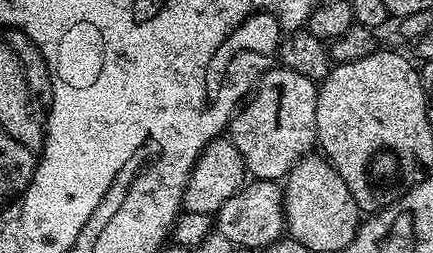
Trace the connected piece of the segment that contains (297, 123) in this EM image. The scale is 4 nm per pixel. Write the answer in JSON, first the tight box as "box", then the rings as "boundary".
{"box":[226,65,317,180],"boundary":[[[273,65],[260,76],[250,98],[226,128],[232,144],[242,153],[242,161],[252,179],[283,180],[294,164],[317,146],[317,90],[310,77],[283,65]]]}

